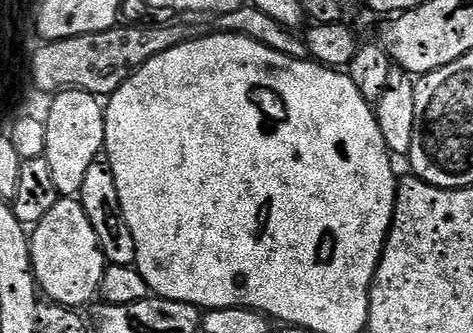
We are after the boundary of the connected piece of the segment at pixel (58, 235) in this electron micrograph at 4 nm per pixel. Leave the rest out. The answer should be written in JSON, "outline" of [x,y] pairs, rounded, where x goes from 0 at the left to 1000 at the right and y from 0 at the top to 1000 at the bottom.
{"outline":[[[129,592],[114,628],[66,685],[63,751],[68,823],[95,901],[178,928],[195,895],[205,895],[224,781],[207,736],[207,700],[199,700],[199,676],[190,676],[190,652],[182,652],[167,595]]]}

